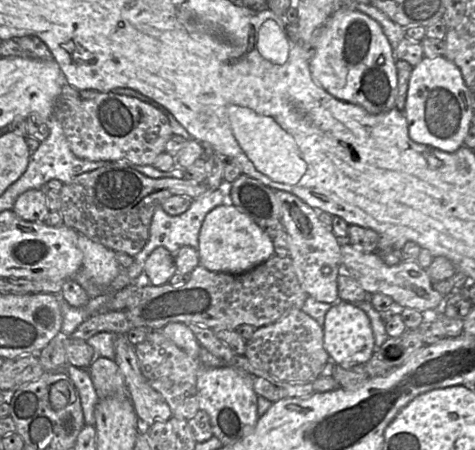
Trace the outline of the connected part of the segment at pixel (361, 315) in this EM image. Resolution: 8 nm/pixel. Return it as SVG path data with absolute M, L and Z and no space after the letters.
M342 300L332 305L325 315L323 325L324 348L330 360L343 367L365 364L372 357L376 346L371 322L366 313L350 302Z

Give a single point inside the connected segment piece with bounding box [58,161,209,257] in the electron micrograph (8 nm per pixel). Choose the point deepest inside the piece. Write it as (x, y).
(113, 205)

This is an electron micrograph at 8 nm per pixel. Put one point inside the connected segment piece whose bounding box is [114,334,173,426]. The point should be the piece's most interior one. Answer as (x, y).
(150, 406)

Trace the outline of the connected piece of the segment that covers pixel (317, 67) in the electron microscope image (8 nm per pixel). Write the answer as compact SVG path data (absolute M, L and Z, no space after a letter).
M336 11L320 27L309 69L316 83L335 98L379 114L395 108L396 61L394 50L376 20L359 11Z

